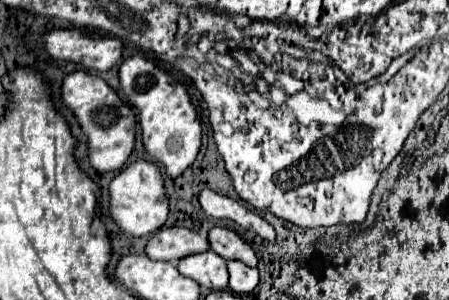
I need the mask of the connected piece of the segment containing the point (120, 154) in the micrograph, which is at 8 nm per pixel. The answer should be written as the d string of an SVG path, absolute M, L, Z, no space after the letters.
M86 71L70 73L62 83L62 101L74 111L82 131L88 135L90 163L96 171L116 171L120 169L134 149L134 125L136 115L132 107L122 103L118 93L100 77L94 77Z

